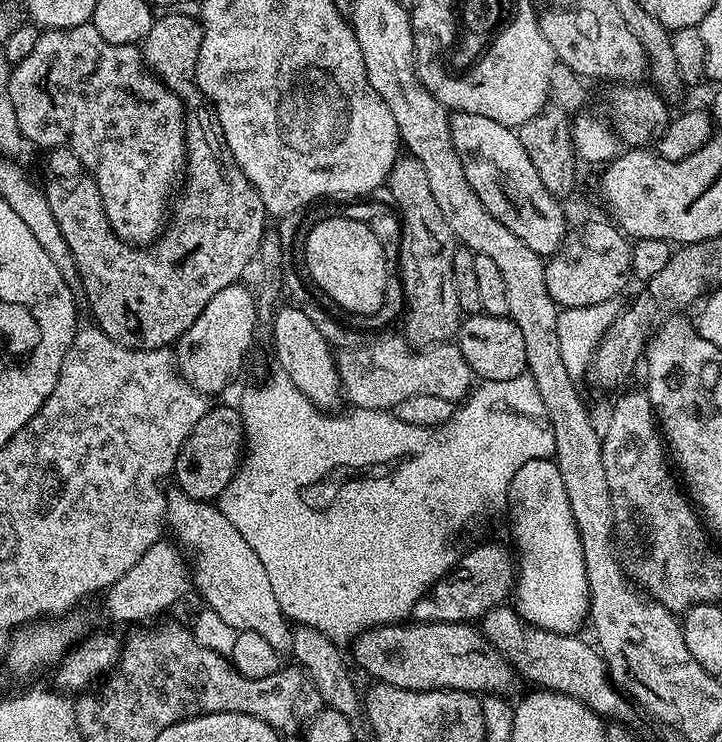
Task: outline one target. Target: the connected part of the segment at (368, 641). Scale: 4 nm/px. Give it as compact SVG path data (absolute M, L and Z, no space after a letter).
M397 622L380 624L366 630L354 641L356 660L364 672L369 672L373 681L390 686L398 686L415 692L425 692L431 688L457 688L460 692L473 694L508 694L516 684L518 673L504 659L504 655L484 637L483 631L475 623L461 622Z

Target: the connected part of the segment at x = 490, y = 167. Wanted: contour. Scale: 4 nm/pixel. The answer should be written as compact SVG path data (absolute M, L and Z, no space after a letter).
M452 112L448 126L454 150L458 150L462 158L462 170L466 170L466 180L470 182L470 186L474 186L474 194L482 198L482 206L486 206L486 210L490 210L490 214L494 214L494 218L498 218L502 226L506 226L506 230L518 234L518 238L522 238L522 242L526 242L530 250L545 258L553 256L566 235L564 208L560 205L563 203L552 196L550 190L546 190L534 162L530 162L530 154L526 154L522 146L519 135L513 129L494 122L494 118L482 118L482 114Z

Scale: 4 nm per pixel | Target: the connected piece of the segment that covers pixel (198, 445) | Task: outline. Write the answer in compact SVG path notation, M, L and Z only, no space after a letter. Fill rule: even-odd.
M209 407L208 413L198 418L194 430L190 430L190 438L186 438L178 454L174 473L175 487L195 500L215 501L236 475L236 470L242 463L244 447L244 427L239 411L235 407Z

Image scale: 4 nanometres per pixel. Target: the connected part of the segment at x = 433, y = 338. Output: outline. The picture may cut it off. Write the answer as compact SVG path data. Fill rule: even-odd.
M401 155L390 170L386 187L394 194L395 207L400 217L400 276L404 279L404 300L408 303L408 321L402 329L403 335L413 345L431 346L451 341L459 333L462 313L458 306L458 289L454 286L454 250L458 241L454 230L450 230L450 222L442 215L434 193L430 190L430 181L426 178L426 170L422 170L422 162L413 156Z

